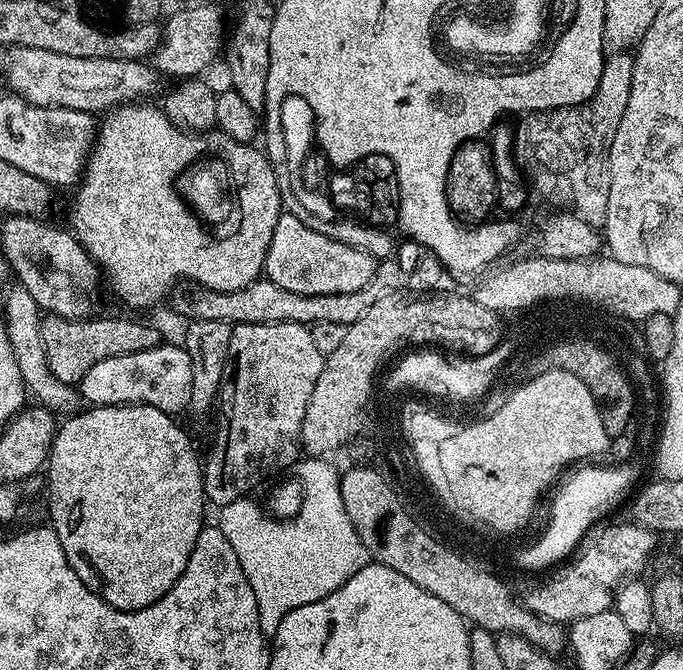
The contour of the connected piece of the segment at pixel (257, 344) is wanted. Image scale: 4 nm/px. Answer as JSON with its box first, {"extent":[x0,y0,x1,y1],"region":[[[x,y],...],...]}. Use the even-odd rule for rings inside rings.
{"extent":[202,321,326,506],"region":[[[270,321],[268,324],[238,324],[232,329],[232,337],[230,338],[230,350],[228,351],[228,359],[224,362],[224,377],[220,380],[220,395],[218,397],[218,412],[220,408],[220,417],[216,420],[216,441],[212,444],[212,449],[205,455],[202,460],[204,469],[204,495],[209,505],[223,506],[234,502],[235,500],[247,497],[248,492],[255,486],[259,480],[267,478],[271,472],[280,472],[283,468],[288,468],[292,463],[297,463],[296,455],[301,455],[300,447],[300,431],[302,430],[302,422],[306,414],[306,406],[310,402],[310,394],[314,394],[314,386],[318,382],[318,378],[324,369],[324,361],[326,357],[318,350],[318,346],[314,346],[314,338],[311,331],[305,325],[292,324],[288,321]]]}

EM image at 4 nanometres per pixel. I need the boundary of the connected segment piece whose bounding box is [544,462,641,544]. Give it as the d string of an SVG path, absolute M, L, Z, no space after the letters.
M624 462L618 468L598 468L595 464L586 464L577 467L576 471L564 484L559 485L560 490L557 492L552 508L548 510L548 519L545 530L548 532L548 542L554 544L570 544L578 534L585 535L582 528L586 524L590 524L590 516L596 516L598 512L598 504L600 504L600 512L604 510L606 502L610 500L616 509L623 503L626 495L637 487L641 481L641 477L636 475L636 470L641 465L636 462Z

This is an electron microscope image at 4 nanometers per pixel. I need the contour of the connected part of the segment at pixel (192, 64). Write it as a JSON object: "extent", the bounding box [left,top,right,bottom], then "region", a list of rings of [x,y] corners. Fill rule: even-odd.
{"extent":[150,4,226,78],"region":[[[200,4],[197,8],[184,8],[168,21],[163,21],[160,45],[150,57],[150,64],[157,73],[165,72],[172,78],[196,78],[221,55],[226,44],[224,16],[212,4]]]}

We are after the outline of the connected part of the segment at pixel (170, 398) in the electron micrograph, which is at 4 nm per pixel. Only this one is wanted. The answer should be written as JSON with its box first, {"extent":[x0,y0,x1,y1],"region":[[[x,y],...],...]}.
{"extent":[78,342,190,414],"region":[[[161,342],[138,354],[106,358],[86,370],[78,385],[78,392],[92,406],[145,404],[169,414],[177,414],[185,411],[190,402],[190,354],[186,354],[183,346],[176,345],[175,348],[172,344]]]}

